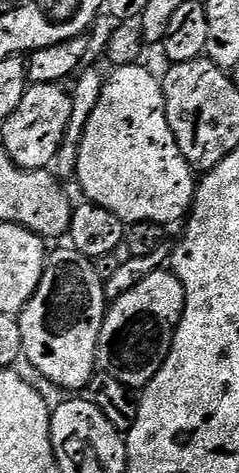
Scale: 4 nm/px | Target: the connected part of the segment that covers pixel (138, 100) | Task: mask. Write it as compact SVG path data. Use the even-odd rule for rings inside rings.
M140 63L120 65L116 69L117 72L111 79L101 87L99 94L99 102L95 106L95 110L91 114L91 118L85 127L85 133L81 139L81 146L77 150L77 171L75 180L81 183L81 188L85 191L84 199L91 204L98 204L107 210L111 210L111 214L115 214L120 220L125 221L126 225L130 224L163 224L172 226L176 220L184 221L188 217L195 199L195 172L189 167L187 158L179 150L179 146L175 142L175 134L171 130L171 126L167 122L167 110L165 109L165 89L159 76L153 72L148 72L145 68L140 68Z

